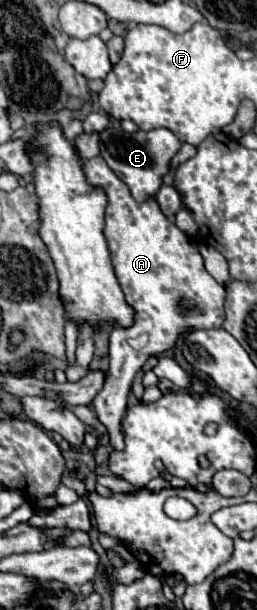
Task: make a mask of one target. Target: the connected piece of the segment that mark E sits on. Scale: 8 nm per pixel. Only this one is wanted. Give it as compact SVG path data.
M157 128L157 130L137 130L133 134L121 132L121 144L117 142L117 136L111 134L109 130L101 132L101 156L105 158L105 162L109 164L109 168L123 178L123 182L129 186L133 198L137 202L149 200L157 194L157 190L163 186L163 176L169 174L171 170L171 158L179 152L181 142L179 138L167 130L167 128Z

